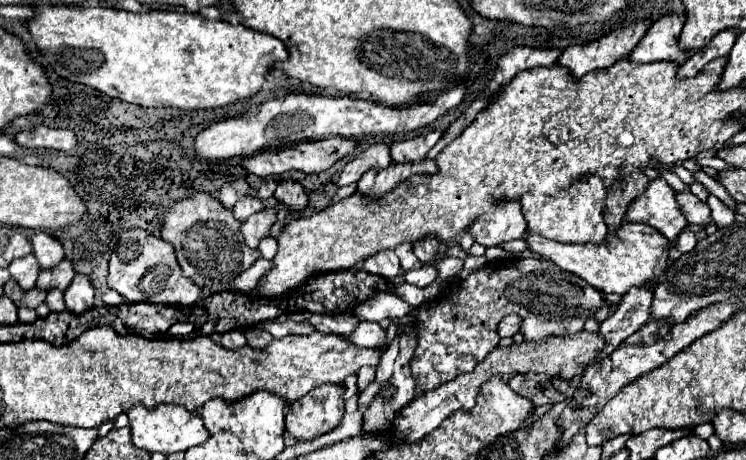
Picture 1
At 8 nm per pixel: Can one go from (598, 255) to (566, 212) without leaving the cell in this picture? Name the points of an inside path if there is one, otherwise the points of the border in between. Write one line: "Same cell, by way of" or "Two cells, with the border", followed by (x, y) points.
Two cells, with the border (526, 235), (541, 235), (545, 238), (548, 238), (549, 240), (554, 240), (555, 242), (560, 243), (591, 243), (601, 245), (605, 243), (608, 233)

